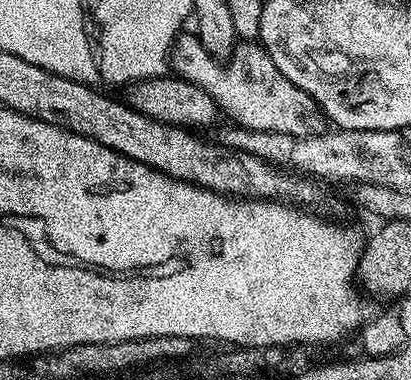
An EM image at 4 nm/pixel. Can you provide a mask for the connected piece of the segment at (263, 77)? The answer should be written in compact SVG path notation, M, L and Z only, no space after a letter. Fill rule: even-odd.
M240 42L225 66L219 61L208 64L207 75L194 76L193 82L213 99L224 116L231 118L227 119L234 126L291 134L294 138L308 138L325 131L325 116L318 101L305 89L293 85L258 42Z

